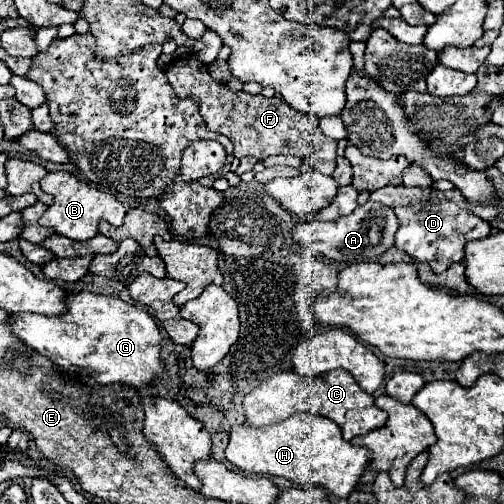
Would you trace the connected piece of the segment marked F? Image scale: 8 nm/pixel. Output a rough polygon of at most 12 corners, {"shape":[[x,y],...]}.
{"shape":[[196,56],[166,80],[196,100],[236,158],[336,158],[318,118],[280,96],[232,92]]}

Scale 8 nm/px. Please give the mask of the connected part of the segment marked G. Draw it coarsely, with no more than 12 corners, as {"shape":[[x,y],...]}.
{"shape":[[118,296],[14,314],[12,332],[98,384],[146,388],[162,336]]}

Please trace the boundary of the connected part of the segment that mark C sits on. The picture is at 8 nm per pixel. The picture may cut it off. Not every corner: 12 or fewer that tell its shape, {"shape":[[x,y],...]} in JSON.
{"shape":[[346,370],[278,372],[244,396],[250,426],[298,412],[344,440],[386,422]]}

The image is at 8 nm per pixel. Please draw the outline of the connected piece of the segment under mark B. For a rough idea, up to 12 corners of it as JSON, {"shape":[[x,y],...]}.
{"shape":[[70,172],[40,180],[54,204],[40,224],[70,240],[122,226],[126,208]]}

